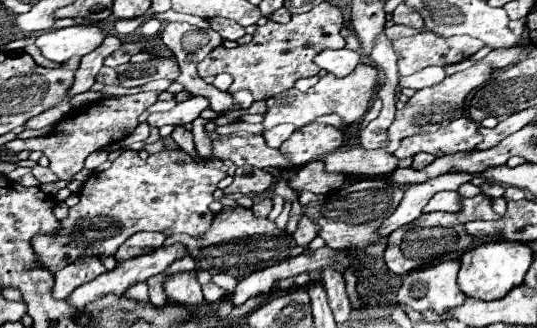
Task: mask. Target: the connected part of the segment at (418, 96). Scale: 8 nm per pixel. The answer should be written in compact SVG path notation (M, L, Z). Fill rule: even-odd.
M477 63L461 73L455 73L451 77L447 77L443 83L439 85L433 85L433 87L427 87L427 89L419 89L407 103L403 109L397 111L395 115L395 121L393 125L389 127L387 135L389 135L389 147L387 147L387 153L393 153L401 141L409 135L417 135L417 133L425 133L425 131L435 131L437 129L437 123L443 123L443 121L453 121L457 117L463 117L463 113L459 113L459 109L463 107L463 101L465 97L479 85L487 83L493 75L493 65L491 63Z

